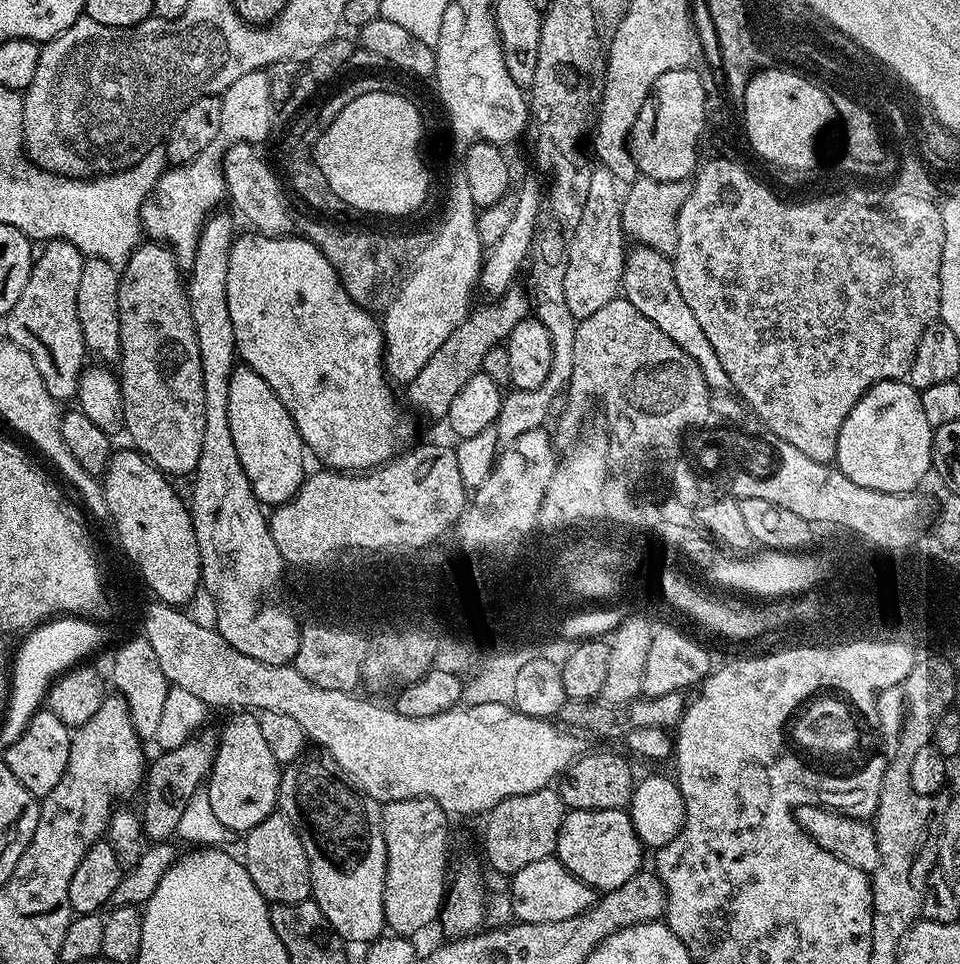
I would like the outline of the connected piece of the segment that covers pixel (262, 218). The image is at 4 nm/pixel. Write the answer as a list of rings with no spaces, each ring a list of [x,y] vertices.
[[[235,144],[224,152],[224,187],[231,207],[241,212],[249,220],[255,231],[264,236],[282,236],[293,231],[290,216],[287,214],[284,199],[286,188],[272,168],[260,157],[261,149],[254,144]]]

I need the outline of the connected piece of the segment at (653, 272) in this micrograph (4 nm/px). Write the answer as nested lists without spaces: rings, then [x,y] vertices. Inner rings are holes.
[[[643,246],[633,248],[633,252],[631,249],[624,257],[623,299],[628,300],[630,306],[634,306],[634,310],[638,310],[638,314],[642,314],[642,318],[650,318],[650,322],[654,322],[654,326],[658,326],[658,330],[662,330],[662,334],[666,334],[666,338],[670,338],[670,342],[678,342],[678,346],[682,346],[682,350],[686,350],[686,354],[690,354],[690,358],[694,358],[694,362],[698,362],[698,370],[702,370],[702,378],[708,384],[709,389],[727,389],[729,382],[726,370],[722,370],[722,362],[718,362],[718,354],[714,354],[714,346],[710,346],[710,338],[706,338],[706,333],[702,331],[698,318],[694,318],[690,306],[686,306],[686,298],[682,298],[682,290],[678,290],[671,259],[656,249]]]

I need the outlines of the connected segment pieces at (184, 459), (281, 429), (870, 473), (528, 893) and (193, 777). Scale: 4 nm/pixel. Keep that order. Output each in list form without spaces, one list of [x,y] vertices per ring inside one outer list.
[[[159,242],[141,243],[130,254],[130,262],[126,262],[124,271],[120,273],[120,289],[118,290],[118,314],[120,315],[120,358],[118,361],[118,379],[123,404],[122,428],[128,431],[131,447],[150,461],[155,468],[169,477],[184,476],[195,473],[198,458],[202,454],[202,430],[206,426],[204,417],[204,395],[202,394],[202,358],[198,358],[198,338],[194,334],[194,318],[190,318],[190,306],[182,270],[176,265],[176,255],[172,249]]]
[[[243,366],[232,369],[230,374],[230,435],[234,437],[234,450],[238,450],[238,462],[246,470],[252,492],[264,506],[284,504],[306,479],[304,440],[294,426],[294,418],[282,406],[282,398],[270,390],[262,374]]]
[[[883,380],[857,402],[842,422],[834,464],[859,486],[912,494],[924,475],[932,472],[933,431],[922,411],[920,392],[904,380]]]
[[[555,855],[542,858],[538,862],[530,862],[530,866],[522,866],[522,870],[511,873],[510,880],[510,912],[522,924],[566,922],[566,918],[582,914],[598,899],[596,889],[574,878],[574,874],[570,874],[570,870],[566,870],[566,866],[562,866],[562,862]]]
[[[197,731],[176,749],[166,749],[159,753],[156,761],[146,768],[146,787],[144,792],[144,812],[139,813],[144,824],[144,835],[152,842],[168,842],[177,835],[187,803],[201,791],[212,771],[212,759],[216,756],[218,736],[215,731]]]

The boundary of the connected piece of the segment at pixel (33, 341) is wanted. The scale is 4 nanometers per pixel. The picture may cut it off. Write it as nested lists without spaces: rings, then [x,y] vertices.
[[[49,240],[41,248],[32,261],[30,278],[18,302],[3,317],[3,335],[34,358],[46,390],[56,401],[65,402],[77,395],[80,375],[86,368],[86,349],[78,322],[78,282],[86,257],[68,240]]]

